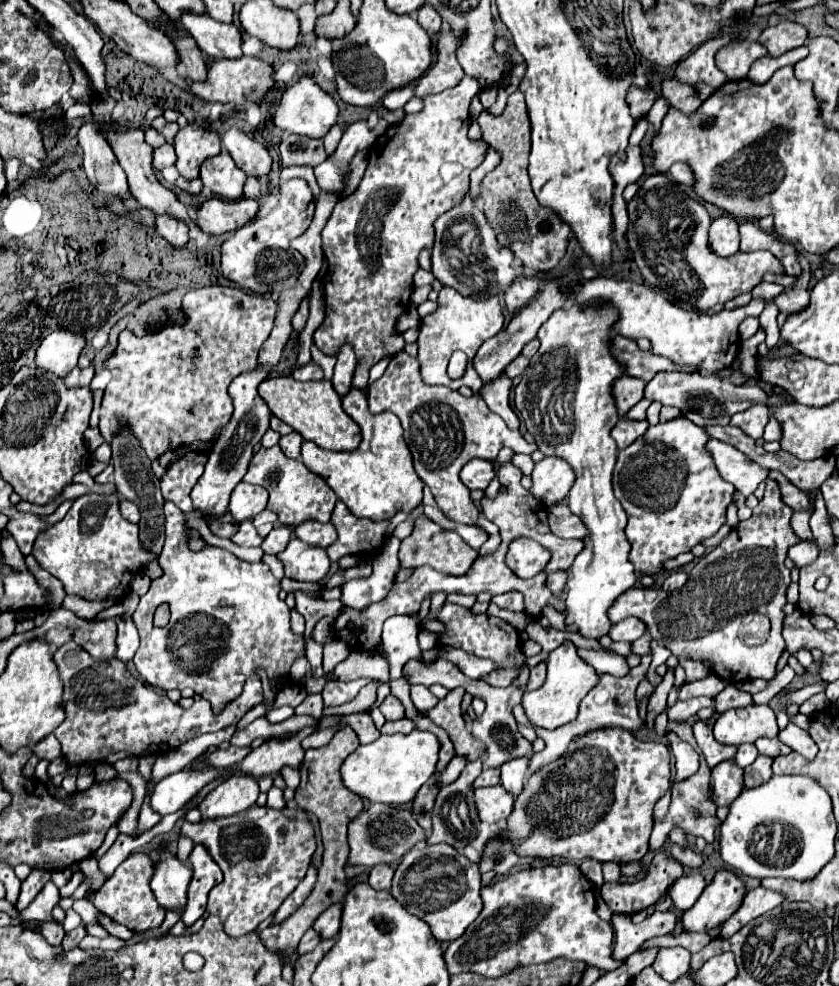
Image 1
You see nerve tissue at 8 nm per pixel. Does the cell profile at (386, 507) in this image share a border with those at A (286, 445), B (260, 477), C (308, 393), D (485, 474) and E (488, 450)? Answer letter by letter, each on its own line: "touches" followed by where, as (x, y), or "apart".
A: touches (300, 448)
B: touches (319, 476)
C: touches (341, 450)
D: apart
E: touches (402, 435)

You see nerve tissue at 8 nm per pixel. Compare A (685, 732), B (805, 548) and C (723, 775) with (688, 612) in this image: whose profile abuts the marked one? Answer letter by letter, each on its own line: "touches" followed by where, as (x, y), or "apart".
A: apart
B: touches (791, 546)
C: apart

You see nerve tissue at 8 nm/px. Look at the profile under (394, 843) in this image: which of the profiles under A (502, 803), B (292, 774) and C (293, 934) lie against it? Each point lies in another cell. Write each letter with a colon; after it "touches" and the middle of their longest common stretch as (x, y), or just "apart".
A: apart
B: apart
C: touches (346, 834)

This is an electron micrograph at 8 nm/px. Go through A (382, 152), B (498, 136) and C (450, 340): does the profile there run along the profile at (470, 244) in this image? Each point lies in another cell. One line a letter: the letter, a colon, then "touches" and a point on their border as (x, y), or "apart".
A: touches (443, 213)
B: touches (495, 232)
C: touches (466, 294)

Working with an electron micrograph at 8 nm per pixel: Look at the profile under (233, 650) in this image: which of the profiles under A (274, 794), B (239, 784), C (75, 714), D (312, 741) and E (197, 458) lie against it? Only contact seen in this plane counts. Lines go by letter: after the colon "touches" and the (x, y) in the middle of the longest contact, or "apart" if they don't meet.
A: apart
B: apart
C: touches (227, 703)
D: apart
E: touches (175, 505)

